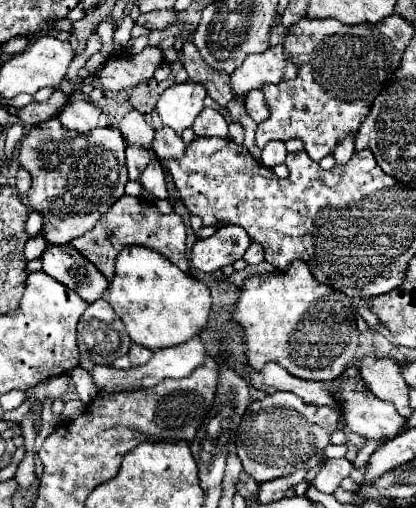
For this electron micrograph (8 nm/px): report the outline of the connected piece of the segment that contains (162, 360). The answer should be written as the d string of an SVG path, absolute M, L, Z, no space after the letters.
M193 337L191 341L187 341L183 345L175 345L175 347L165 347L165 349L153 351L153 357L141 367L115 369L111 365L95 365L91 369L91 375L93 375L93 381L95 381L97 389L103 389L103 391L121 391L121 389L125 389L127 391L127 389L139 389L139 387L153 387L165 377L173 377L173 379L187 377L189 373L193 373L197 367L203 367L205 363L207 363L205 343L199 337Z

